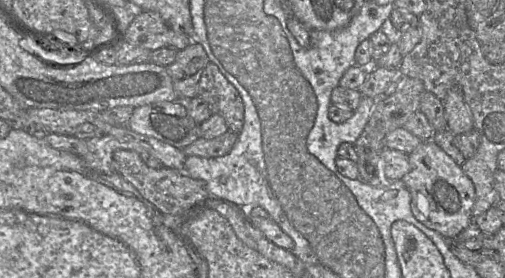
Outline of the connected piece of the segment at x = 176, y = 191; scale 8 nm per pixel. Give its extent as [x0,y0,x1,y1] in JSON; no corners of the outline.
[113,149,209,215]

